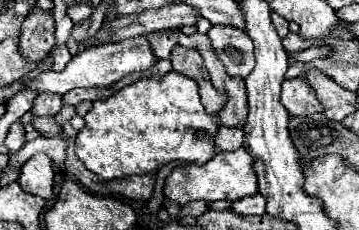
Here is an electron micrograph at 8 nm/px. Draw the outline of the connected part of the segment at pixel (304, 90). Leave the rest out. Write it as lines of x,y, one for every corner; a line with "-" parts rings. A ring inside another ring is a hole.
303,76
291,78
283,82
281,88
281,104
287,108
291,116
311,116
315,112
323,112
319,98
311,90
309,84
305,84

